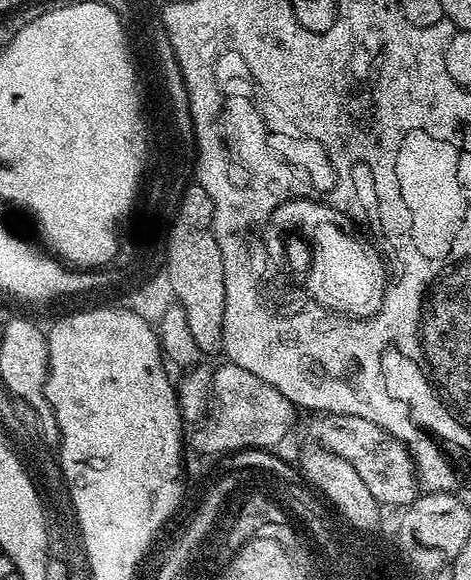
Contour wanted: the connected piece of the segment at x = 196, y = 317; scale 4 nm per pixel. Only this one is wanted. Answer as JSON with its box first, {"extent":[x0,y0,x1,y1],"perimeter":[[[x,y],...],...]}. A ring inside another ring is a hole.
{"extent":[172,220,225,355],"perimeter":[[[178,220],[179,232],[173,236],[172,241],[172,279],[173,286],[177,287],[177,293],[186,309],[187,324],[191,327],[191,334],[195,336],[195,342],[199,344],[202,355],[217,354],[221,350],[223,342],[223,320],[225,319],[225,269],[223,268],[223,256],[219,252],[219,244],[215,240],[215,232],[207,232],[205,220],[201,220],[201,226],[187,228],[189,222],[183,224]]]}

